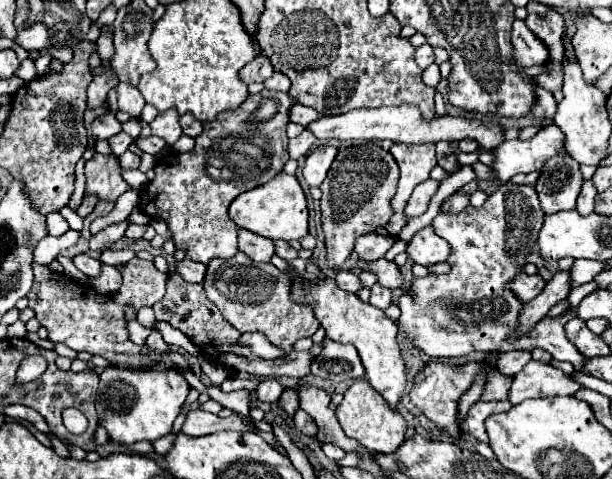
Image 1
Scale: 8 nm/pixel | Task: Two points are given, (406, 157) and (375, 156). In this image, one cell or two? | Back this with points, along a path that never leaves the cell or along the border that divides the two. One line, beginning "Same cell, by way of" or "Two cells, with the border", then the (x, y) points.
Two cells, with the border (384, 227), (390, 221), (393, 214), (391, 201), (397, 194), (400, 177), (400, 169), (389, 151)

